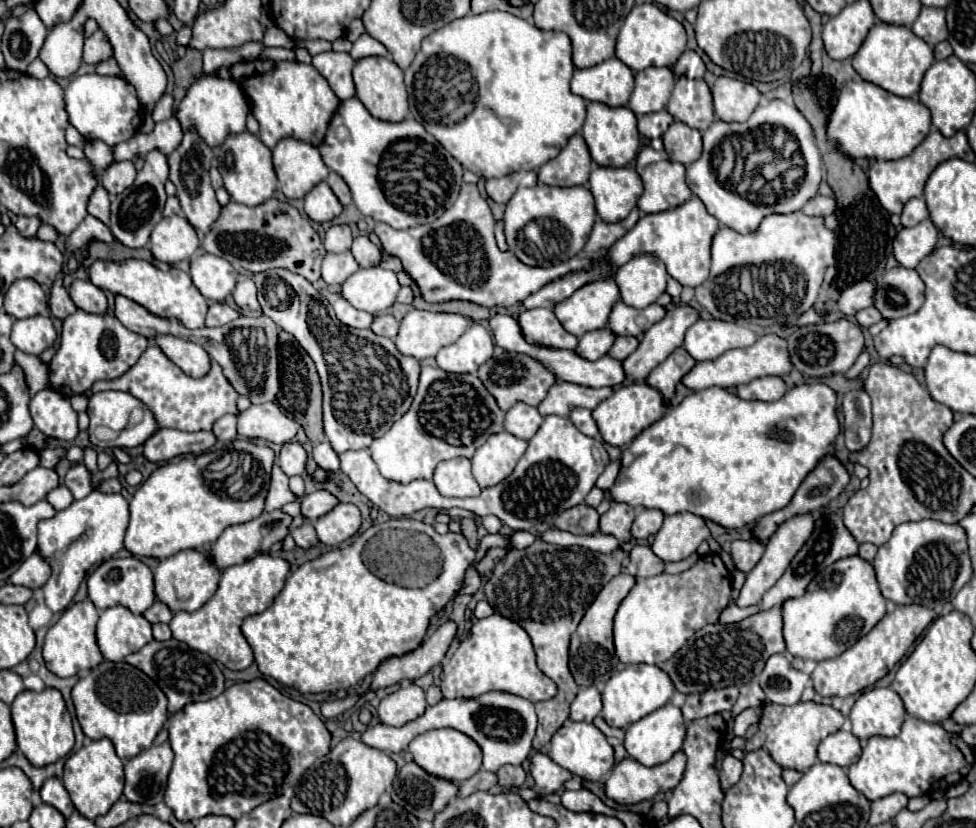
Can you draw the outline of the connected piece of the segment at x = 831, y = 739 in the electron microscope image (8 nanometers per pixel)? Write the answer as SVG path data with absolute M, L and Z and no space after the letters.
M837 731L819 743L817 753L819 753L819 761L823 761L823 763L849 767L859 759L861 745L853 733Z

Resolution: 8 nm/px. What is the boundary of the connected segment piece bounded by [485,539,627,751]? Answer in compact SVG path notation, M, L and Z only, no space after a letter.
M537 539L527 549L511 549L493 569L485 583L485 595L495 613L517 621L533 641L539 669L551 677L559 691L553 699L535 703L539 727L533 739L533 747L543 751L553 733L569 717L569 705L577 695L577 683L569 671L569 639L577 629L587 607L593 603L605 583L621 573L621 561L627 551L617 549L613 553L597 553L579 545L561 547L543 543Z

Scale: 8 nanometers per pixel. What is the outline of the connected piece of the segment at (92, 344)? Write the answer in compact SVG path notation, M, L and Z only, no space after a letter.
M77 309L73 315L63 319L61 343L49 365L49 385L65 395L81 395L91 389L93 381L115 379L133 367L148 344L147 338L125 329L115 315L93 315Z

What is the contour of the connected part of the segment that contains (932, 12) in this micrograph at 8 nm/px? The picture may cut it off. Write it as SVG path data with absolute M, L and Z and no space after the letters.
M923 7L917 21L911 25L911 31L929 45L937 45L937 43L945 41L947 39L945 9Z

